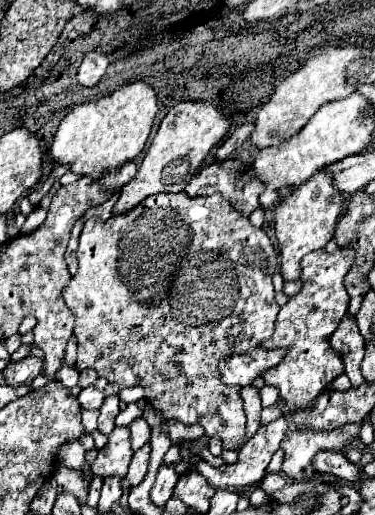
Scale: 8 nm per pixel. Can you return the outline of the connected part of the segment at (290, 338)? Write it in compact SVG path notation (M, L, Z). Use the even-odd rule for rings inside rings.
M341 248L335 254L329 254L325 250L309 252L301 260L301 292L289 298L289 302L281 308L275 324L275 334L265 344L261 344L263 348L287 350L287 354L277 366L261 372L265 384L275 386L279 390L279 398L285 402L285 418L291 418L297 410L313 406L319 394L325 392L333 384L333 380L345 372L343 356L331 348L329 338L337 330L349 306L349 294L343 286L343 278L349 270L349 264L353 264L353 250Z

